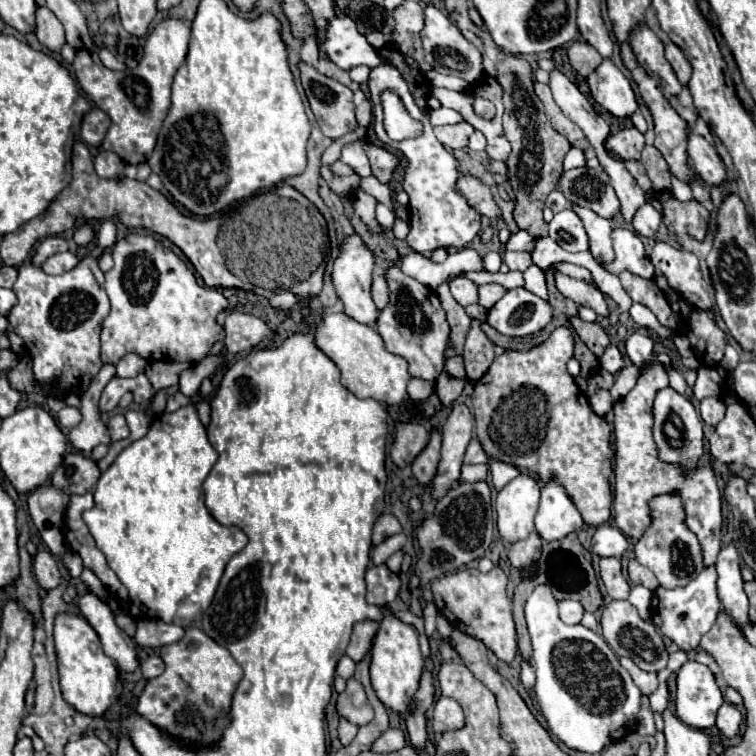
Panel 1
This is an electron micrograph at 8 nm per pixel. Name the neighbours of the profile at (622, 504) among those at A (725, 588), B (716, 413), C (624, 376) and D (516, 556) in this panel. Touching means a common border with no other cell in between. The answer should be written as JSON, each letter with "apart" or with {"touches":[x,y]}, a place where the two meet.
{"A":{"touches":[718,553]},"B":"apart","C":{"touches":[631,388]},"D":"apart"}

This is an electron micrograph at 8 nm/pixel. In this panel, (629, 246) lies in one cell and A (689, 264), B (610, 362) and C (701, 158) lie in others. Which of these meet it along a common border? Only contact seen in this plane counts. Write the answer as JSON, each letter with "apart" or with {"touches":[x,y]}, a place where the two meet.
{"A":{"touches":[651,262]},"B":"apart","C":"apart"}

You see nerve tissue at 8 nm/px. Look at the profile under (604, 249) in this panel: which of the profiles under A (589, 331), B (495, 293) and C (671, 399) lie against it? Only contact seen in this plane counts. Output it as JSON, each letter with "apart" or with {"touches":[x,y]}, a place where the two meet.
{"A":"apart","B":"apart","C":"apart"}

